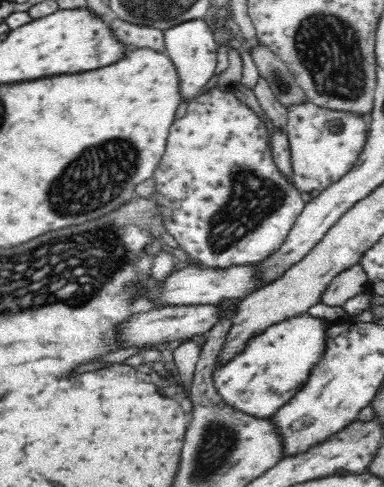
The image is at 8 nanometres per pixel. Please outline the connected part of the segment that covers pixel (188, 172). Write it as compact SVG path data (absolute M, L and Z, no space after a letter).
M214 87L209 92L194 99L189 105L186 116L173 122L164 156L153 174L156 180L155 199L165 216L167 232L176 239L185 253L196 258L196 260L200 260L204 267L228 268L240 264L252 264L252 262L260 263L263 259L267 259L280 250L290 229L295 225L296 219L303 213L304 200L300 197L299 189L280 175L273 154L270 152L270 146L268 146L266 129L266 125L258 118L256 112L240 102L233 91L220 90L218 87Z

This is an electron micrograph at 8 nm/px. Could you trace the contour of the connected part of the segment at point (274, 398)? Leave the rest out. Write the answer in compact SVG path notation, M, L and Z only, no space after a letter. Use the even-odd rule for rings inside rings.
M304 312L288 320L268 326L264 332L244 342L244 348L236 352L228 362L217 364L212 368L212 382L218 394L232 407L260 418L272 417L273 414L291 398L294 398L307 383L311 370L323 359L327 343L327 330L335 322L323 317L316 317Z

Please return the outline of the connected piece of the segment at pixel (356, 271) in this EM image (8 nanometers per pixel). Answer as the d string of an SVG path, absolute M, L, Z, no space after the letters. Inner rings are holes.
M355 264L332 279L329 287L323 292L321 302L328 306L343 306L347 300L367 290L367 286L367 274L363 265Z

